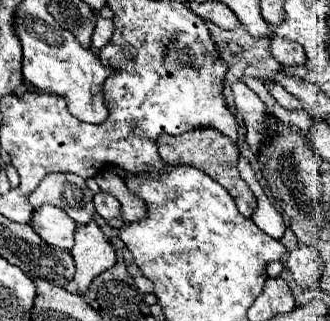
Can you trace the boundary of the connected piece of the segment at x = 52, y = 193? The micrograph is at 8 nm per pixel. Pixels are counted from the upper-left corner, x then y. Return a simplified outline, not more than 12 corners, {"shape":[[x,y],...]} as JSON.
{"shape":[[73,173],[47,175],[29,197],[75,221],[95,215],[93,193]]}

